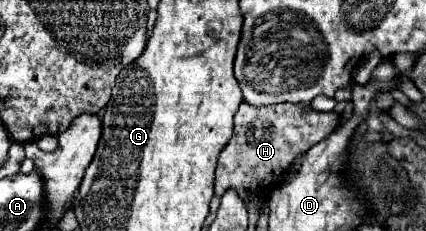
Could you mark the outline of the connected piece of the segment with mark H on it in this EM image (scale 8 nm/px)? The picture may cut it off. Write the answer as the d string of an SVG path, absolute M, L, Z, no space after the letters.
M242 102L234 114L234 134L218 158L216 194L220 196L232 188L244 200L250 200L252 196L268 198L268 194L280 186L280 174L292 164L294 156L324 140L332 130L336 130L336 126L336 112L314 112L298 104L274 104L258 108Z

